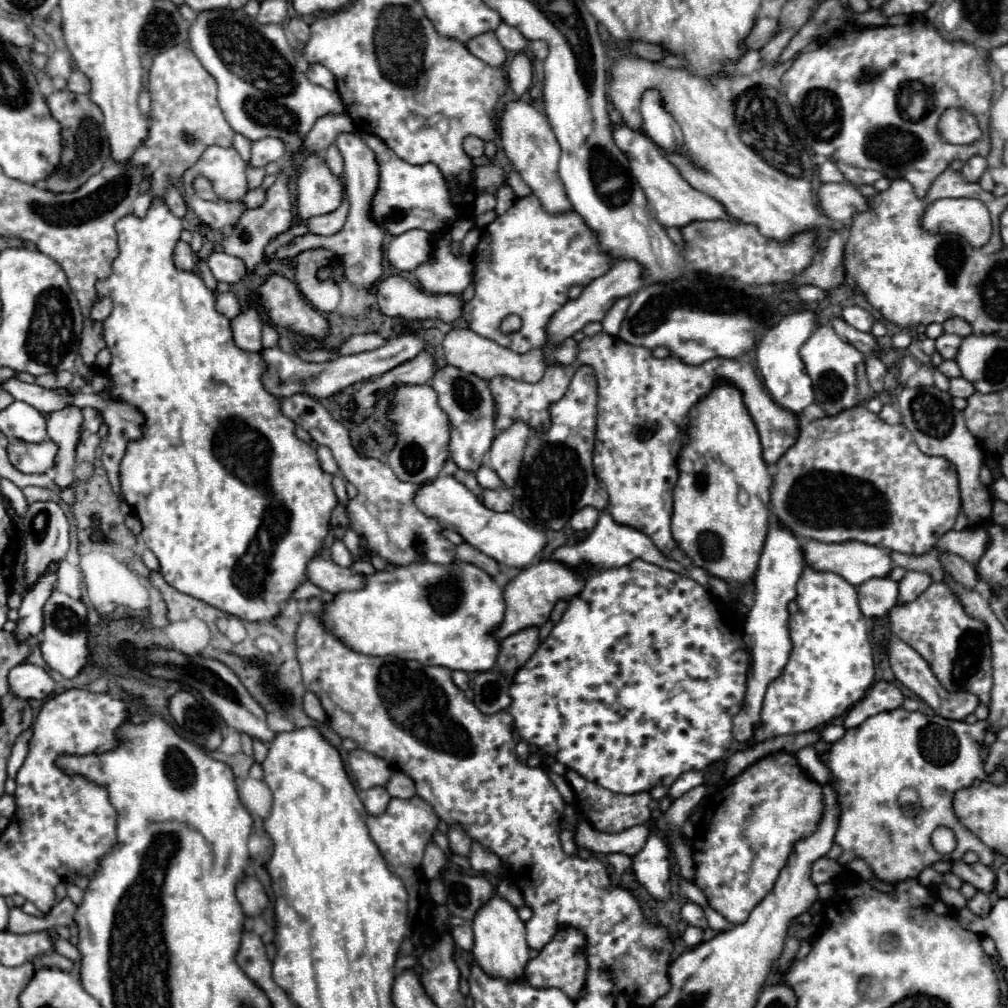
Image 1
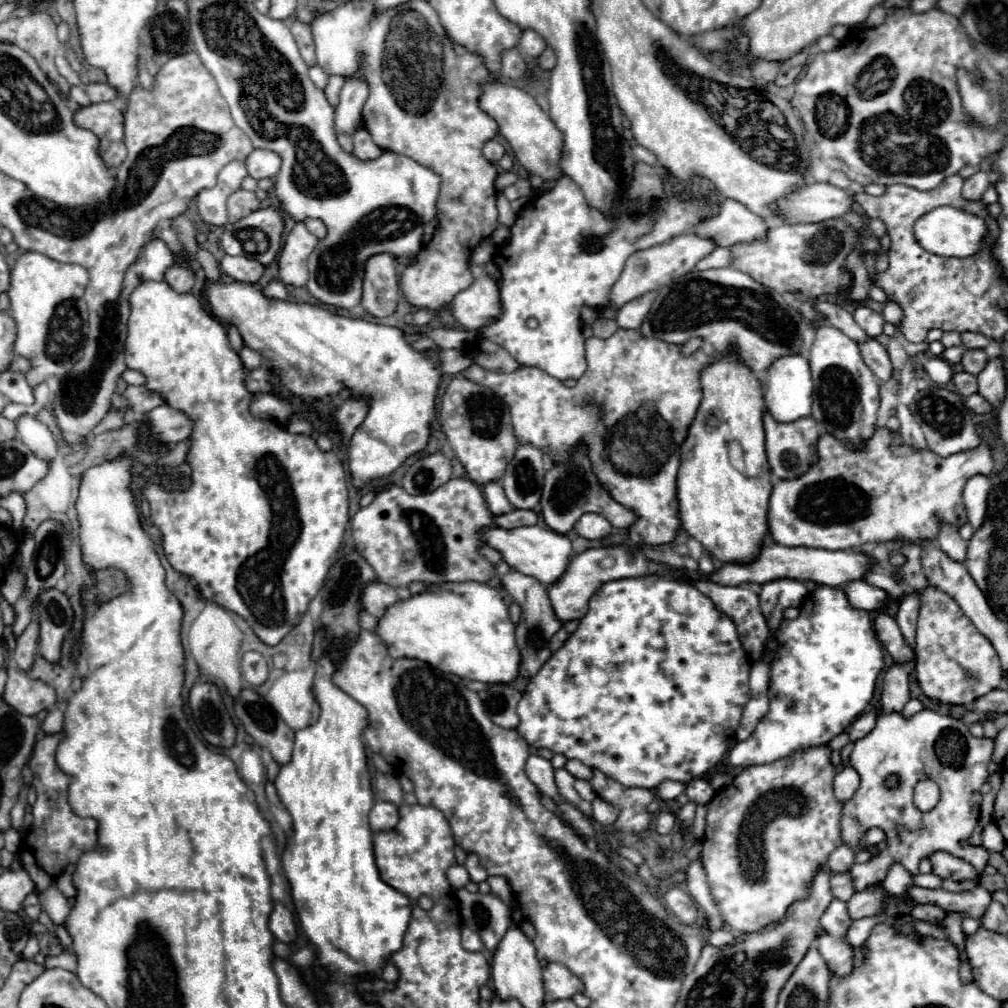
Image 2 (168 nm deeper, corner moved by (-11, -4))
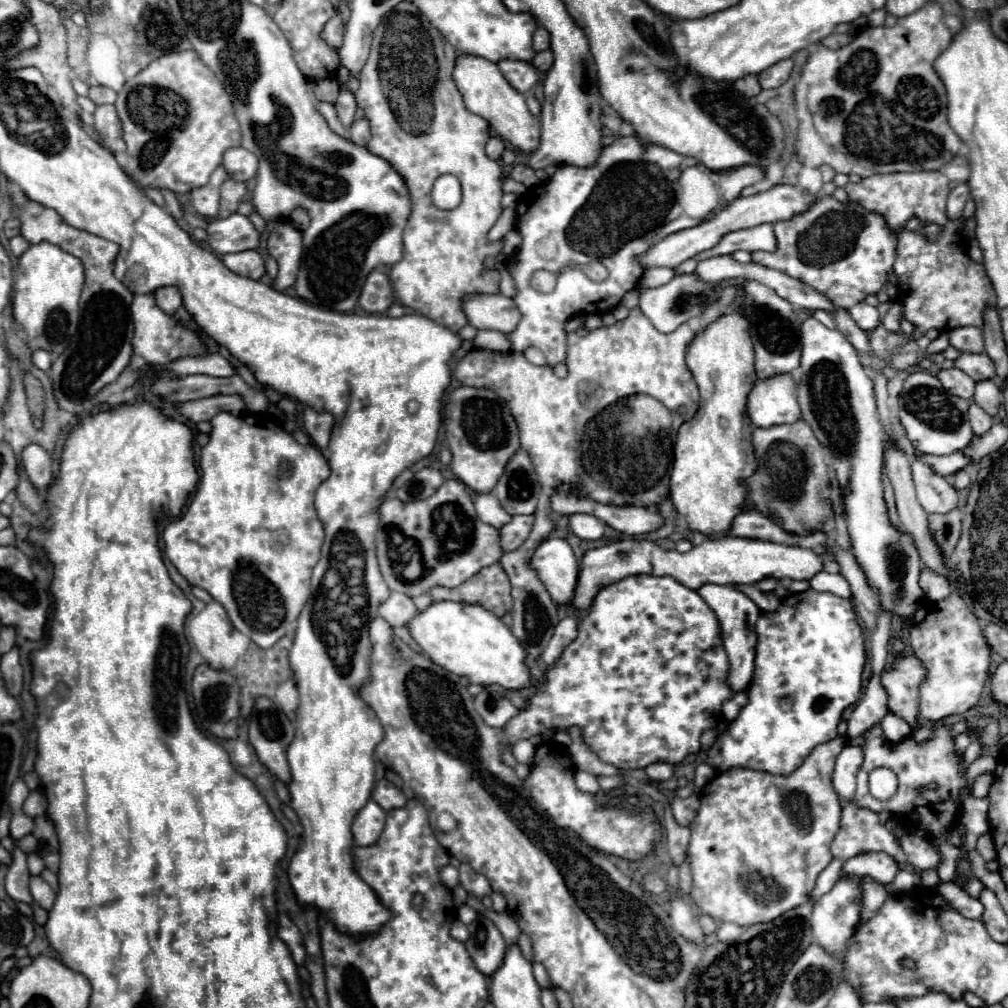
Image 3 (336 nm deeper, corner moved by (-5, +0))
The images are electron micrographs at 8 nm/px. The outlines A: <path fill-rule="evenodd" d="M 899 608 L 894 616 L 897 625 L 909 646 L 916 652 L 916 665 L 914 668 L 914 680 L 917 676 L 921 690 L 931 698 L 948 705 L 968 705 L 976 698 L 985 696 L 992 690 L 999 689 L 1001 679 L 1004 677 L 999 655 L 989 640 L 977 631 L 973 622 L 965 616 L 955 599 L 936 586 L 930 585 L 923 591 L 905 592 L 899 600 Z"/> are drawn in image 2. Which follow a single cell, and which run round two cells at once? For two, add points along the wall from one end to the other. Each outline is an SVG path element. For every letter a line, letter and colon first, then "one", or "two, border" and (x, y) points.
A: two, border (920, 591), (919, 599), (921, 605), (918, 609), (913, 635), (914, 646)

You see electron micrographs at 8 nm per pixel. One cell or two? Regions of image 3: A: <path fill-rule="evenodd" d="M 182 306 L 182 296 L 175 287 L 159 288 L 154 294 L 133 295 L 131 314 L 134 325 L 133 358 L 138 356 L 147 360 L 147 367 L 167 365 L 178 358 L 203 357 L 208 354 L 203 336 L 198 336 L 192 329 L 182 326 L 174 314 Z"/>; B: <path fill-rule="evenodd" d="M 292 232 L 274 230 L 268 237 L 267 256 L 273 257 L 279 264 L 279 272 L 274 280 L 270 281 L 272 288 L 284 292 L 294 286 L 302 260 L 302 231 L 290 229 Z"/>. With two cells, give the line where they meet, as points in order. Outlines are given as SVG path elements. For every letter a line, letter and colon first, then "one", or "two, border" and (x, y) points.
A: two, border (154, 294), (155, 304), (162, 311), (173, 317)
B: one

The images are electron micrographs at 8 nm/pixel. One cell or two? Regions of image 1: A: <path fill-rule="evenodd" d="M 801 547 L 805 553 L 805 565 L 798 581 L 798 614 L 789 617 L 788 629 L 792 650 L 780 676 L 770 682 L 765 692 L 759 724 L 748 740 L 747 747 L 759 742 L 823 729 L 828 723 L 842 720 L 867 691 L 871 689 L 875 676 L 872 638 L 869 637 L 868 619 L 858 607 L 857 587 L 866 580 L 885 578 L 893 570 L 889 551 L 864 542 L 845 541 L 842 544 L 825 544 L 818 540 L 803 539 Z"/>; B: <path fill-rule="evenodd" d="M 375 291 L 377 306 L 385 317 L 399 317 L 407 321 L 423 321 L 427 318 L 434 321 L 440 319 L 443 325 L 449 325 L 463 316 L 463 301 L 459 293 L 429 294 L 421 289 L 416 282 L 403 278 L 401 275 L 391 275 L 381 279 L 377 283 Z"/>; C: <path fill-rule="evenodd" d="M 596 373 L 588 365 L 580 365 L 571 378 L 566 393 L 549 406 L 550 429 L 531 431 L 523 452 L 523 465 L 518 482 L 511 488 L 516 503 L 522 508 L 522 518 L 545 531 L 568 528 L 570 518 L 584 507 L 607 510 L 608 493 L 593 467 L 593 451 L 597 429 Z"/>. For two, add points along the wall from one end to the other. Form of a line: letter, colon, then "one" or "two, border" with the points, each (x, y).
A: two, border (806, 566), (818, 571), (835, 572), (856, 587)
B: one
C: one

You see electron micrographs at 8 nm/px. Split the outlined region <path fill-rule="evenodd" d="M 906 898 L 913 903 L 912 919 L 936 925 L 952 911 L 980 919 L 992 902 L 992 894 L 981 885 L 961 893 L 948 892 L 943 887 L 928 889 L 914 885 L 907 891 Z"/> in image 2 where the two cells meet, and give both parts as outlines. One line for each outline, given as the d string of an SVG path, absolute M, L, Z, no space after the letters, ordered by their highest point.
M914 885L907 891L906 898L912 900L912 903L931 904L947 913L963 912L966 916L976 919L983 917L992 902L992 894L981 885L961 893L948 892L943 887L928 889Z
M913 903L912 919L925 920L930 924L939 925L943 918L946 917L947 912L938 908L938 906L931 904L916 904Z

